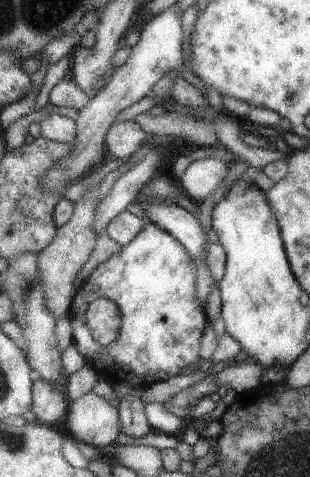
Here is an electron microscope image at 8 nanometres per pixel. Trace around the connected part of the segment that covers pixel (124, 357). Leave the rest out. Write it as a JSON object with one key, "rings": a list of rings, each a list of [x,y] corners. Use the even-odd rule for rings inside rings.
{"rings":[[[149,222],[143,226],[143,230],[123,246],[122,250],[99,264],[93,273],[79,286],[74,295],[69,320],[73,332],[73,341],[79,354],[92,370],[97,373],[99,380],[136,382],[144,389],[156,383],[167,381],[171,377],[178,376],[185,367],[200,361],[200,344],[208,319],[202,304],[195,297],[195,266],[191,256],[185,252],[171,232],[159,228],[159,224]],[[97,298],[111,300],[120,311],[121,325],[116,341],[103,347],[99,345],[85,326],[85,309]]]}

